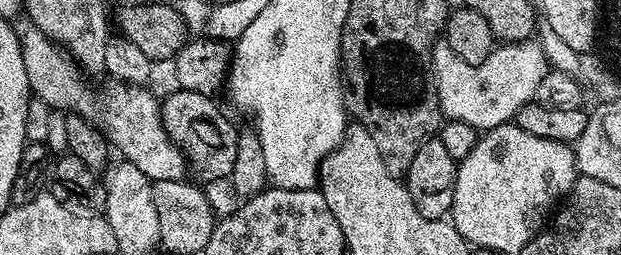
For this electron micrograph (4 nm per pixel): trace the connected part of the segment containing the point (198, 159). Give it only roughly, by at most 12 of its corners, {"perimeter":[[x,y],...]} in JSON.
{"perimeter":[[214,97],[162,99],[165,132],[201,177],[230,179],[240,131]]}

